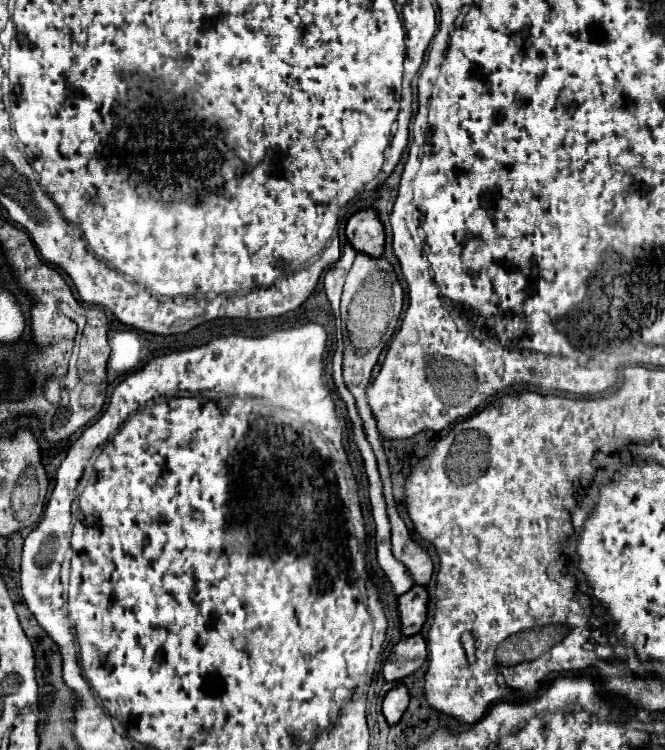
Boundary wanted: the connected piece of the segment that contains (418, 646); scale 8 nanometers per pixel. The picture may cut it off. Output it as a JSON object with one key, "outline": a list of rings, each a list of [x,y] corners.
{"outline":[[[420,634],[402,638],[394,646],[390,660],[384,664],[386,682],[398,682],[398,680],[414,674],[426,662],[426,656],[428,656],[426,640]]]}

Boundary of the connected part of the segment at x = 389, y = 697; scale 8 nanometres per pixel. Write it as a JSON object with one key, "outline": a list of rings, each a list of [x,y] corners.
{"outline":[[[400,684],[400,686],[392,688],[392,690],[386,694],[384,702],[382,702],[382,714],[384,714],[386,722],[388,722],[388,724],[396,724],[396,722],[402,718],[408,702],[410,702],[410,696],[408,696],[406,686]]]}

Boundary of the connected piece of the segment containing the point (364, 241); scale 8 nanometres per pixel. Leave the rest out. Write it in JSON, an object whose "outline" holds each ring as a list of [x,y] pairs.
{"outline":[[[374,210],[356,212],[346,224],[346,240],[358,252],[364,252],[372,258],[382,256],[384,252],[384,226],[378,220]]]}

